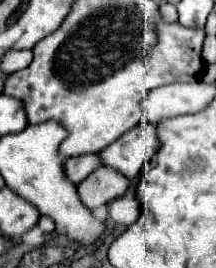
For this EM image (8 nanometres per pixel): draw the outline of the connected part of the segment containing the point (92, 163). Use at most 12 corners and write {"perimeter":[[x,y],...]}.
{"perimeter":[[99,154],[67,158],[65,172],[79,184],[97,168]]}

